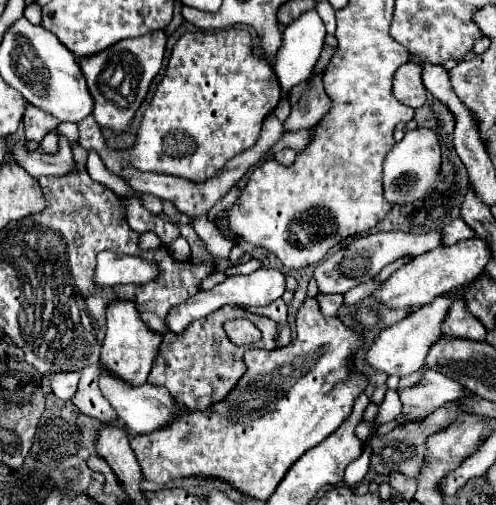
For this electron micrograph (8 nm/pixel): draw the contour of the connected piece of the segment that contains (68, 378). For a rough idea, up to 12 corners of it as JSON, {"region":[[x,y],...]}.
{"region":[[58,372],[50,376],[50,390],[68,402],[76,392],[80,374]]}

